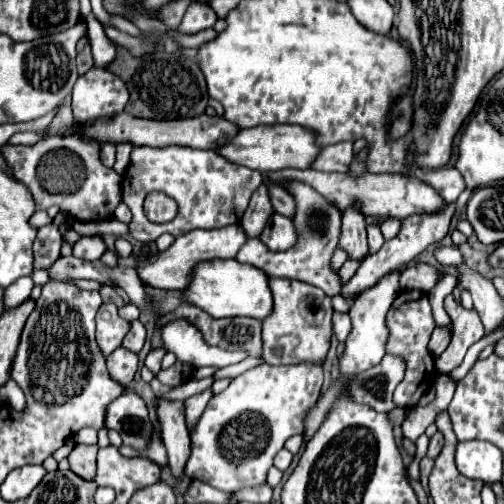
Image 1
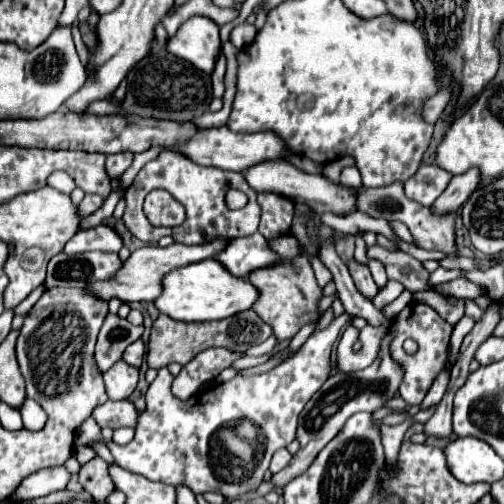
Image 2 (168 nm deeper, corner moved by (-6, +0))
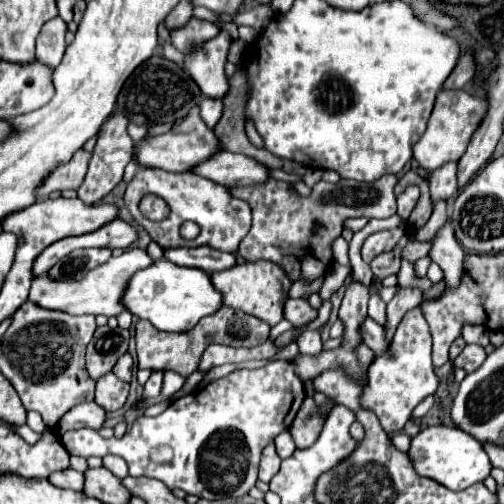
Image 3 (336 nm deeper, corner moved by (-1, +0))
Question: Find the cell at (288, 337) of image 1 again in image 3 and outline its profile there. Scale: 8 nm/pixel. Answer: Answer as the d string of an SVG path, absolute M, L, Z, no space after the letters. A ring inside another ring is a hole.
M253 261L253 263L237 263L221 273L209 275L215 289L225 297L225 305L231 309L241 309L249 315L259 317L269 325L277 325L283 319L283 303L287 301L287 293L292 282L283 273L283 269L271 261Z

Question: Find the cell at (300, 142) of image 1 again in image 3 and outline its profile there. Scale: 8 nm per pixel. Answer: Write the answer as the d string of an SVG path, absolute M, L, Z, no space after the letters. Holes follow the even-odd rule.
M195 105L193 113L189 113L185 117L185 121L181 121L179 125L175 125L169 133L137 141L133 157L137 159L139 167L151 167L151 169L163 169L163 171L171 171L171 173L181 173L181 171L189 171L193 165L201 163L203 159L211 157L217 151L219 151L217 137L203 123L203 119L199 115L199 105Z

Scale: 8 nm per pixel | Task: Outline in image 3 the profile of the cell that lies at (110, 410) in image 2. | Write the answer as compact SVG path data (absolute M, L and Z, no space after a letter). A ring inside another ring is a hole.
M95 401L83 403L83 405L75 405L57 423L57 435L61 437L61 433L67 433L69 429L83 429L83 427L99 429L103 425L103 421L105 421L105 409L95 405Z

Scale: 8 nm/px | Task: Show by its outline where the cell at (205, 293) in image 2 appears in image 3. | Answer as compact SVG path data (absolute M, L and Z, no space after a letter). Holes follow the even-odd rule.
M159 259L147 269L133 273L121 297L121 305L125 305L125 311L131 315L147 319L159 331L189 331L201 317L221 309L223 299L221 293L211 285L211 279L205 271L173 265L167 259Z

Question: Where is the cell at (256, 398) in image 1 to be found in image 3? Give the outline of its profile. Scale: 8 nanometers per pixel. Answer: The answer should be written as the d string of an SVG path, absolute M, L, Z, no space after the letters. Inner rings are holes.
M273 361L261 369L241 369L233 371L223 379L211 381L205 389L197 393L189 393L177 401L173 401L161 415L157 417L139 417L131 431L127 431L121 439L111 437L103 439L97 431L79 429L69 431L61 437L61 443L71 455L77 457L105 457L119 455L129 465L131 477L153 477L163 481L169 489L183 489L185 493L197 495L201 499L227 499L241 497L257 481L257 467L263 447L273 441L281 431L289 429L297 409L305 399L303 383L293 371L291 361Z

